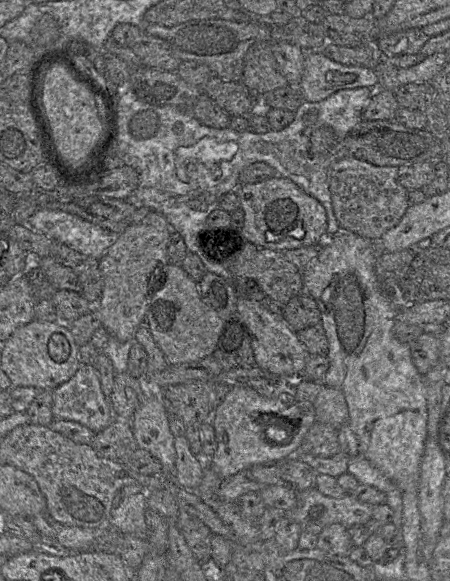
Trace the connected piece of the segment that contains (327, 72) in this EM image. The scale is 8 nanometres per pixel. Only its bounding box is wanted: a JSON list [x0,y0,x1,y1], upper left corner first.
[299,51,379,102]

